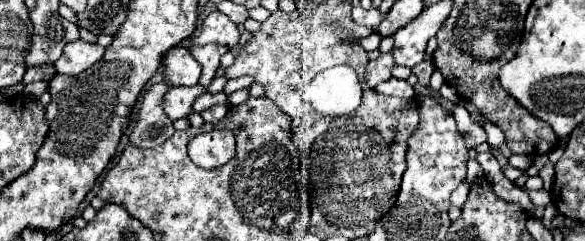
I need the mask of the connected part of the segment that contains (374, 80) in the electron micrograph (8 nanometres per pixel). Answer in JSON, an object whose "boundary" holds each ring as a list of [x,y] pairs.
{"boundary":[[[393,52],[381,54],[377,60],[371,60],[369,66],[367,66],[367,84],[369,84],[371,88],[375,88],[379,82],[389,80],[393,66],[395,66]]]}

